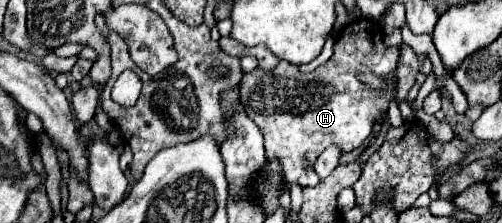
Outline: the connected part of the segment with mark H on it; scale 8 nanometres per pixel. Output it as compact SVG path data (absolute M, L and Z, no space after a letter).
M360 17L342 29L334 43L334 55L312 73L302 73L298 65L286 63L284 59L270 71L258 67L244 73L240 81L240 103L264 135L266 159L278 159L282 179L288 185L318 185L320 178L313 165L328 145L336 145L342 153L348 153L368 139L374 121L384 117L390 99L394 99L396 81L386 91L376 93L358 79L358 73L384 75L396 71L398 55L398 47L384 45L378 23Z

